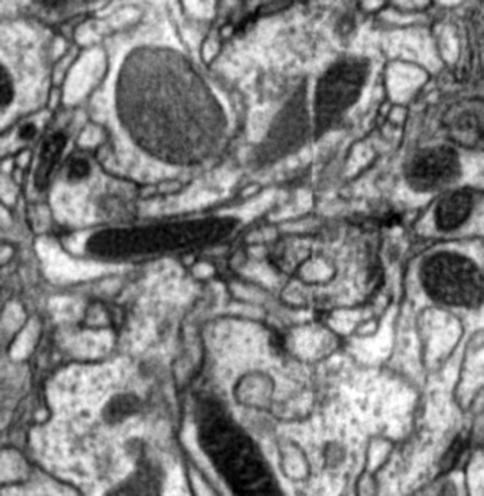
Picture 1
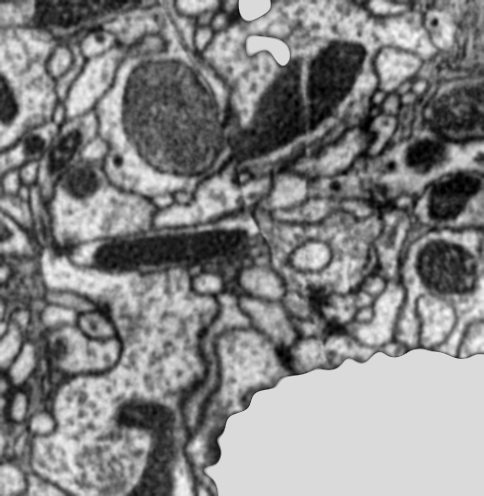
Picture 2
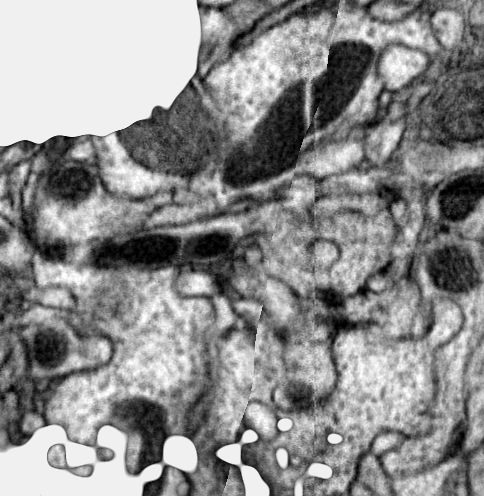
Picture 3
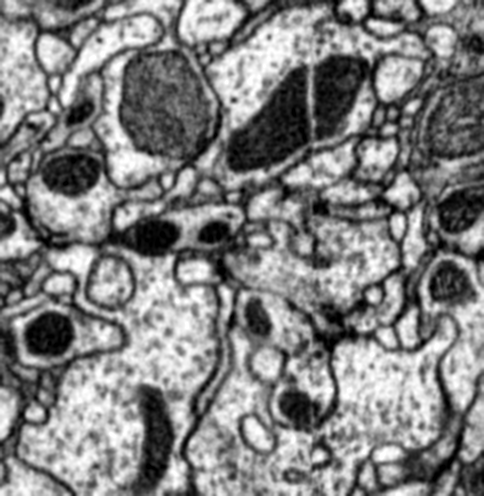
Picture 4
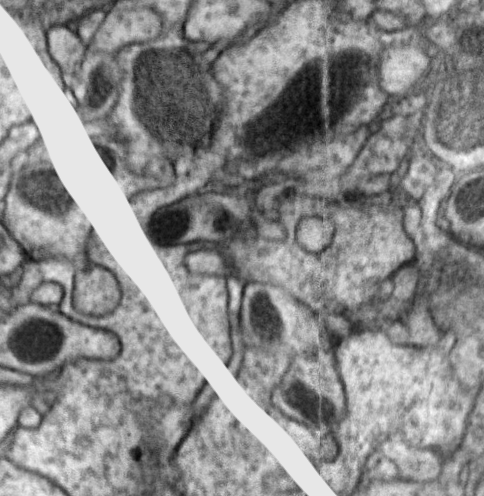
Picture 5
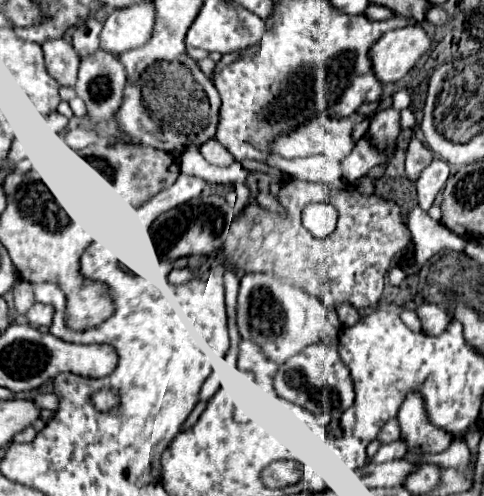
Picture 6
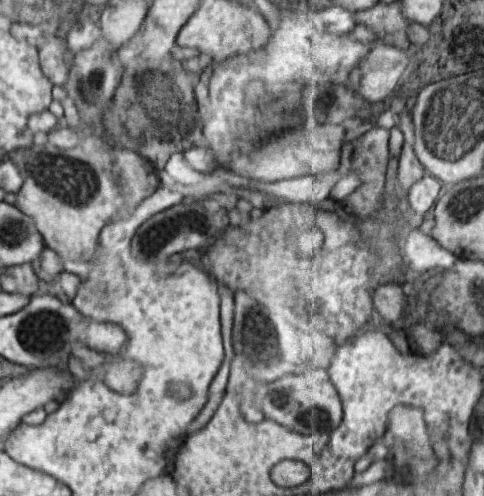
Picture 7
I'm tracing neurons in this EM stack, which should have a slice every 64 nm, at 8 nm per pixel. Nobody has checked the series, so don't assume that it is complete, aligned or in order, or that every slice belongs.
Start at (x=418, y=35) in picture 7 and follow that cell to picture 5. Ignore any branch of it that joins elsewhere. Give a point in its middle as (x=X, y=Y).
(x=439, y=35)

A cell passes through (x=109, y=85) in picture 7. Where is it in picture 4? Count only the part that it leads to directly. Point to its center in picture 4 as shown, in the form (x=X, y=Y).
(x=88, y=107)

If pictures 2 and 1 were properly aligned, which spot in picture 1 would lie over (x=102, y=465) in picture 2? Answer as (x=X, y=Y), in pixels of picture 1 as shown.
(x=96, y=453)

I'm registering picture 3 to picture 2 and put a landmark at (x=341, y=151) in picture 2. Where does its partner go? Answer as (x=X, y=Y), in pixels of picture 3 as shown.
(x=349, y=150)

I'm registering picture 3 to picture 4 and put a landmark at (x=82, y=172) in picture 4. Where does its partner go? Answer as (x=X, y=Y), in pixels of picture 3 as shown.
(x=80, y=185)

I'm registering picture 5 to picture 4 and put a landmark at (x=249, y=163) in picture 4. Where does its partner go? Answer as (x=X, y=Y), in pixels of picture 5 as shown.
(x=262, y=154)

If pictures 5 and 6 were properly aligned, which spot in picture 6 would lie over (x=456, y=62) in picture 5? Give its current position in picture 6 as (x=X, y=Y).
(x=463, y=47)

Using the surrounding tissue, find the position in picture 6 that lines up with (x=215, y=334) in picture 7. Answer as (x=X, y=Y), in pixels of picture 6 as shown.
(x=220, y=321)

